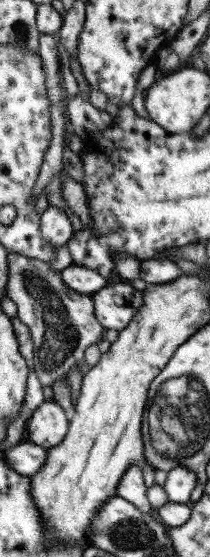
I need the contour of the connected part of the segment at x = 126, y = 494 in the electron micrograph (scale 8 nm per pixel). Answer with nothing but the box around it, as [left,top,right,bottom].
[114,464,155,516]

